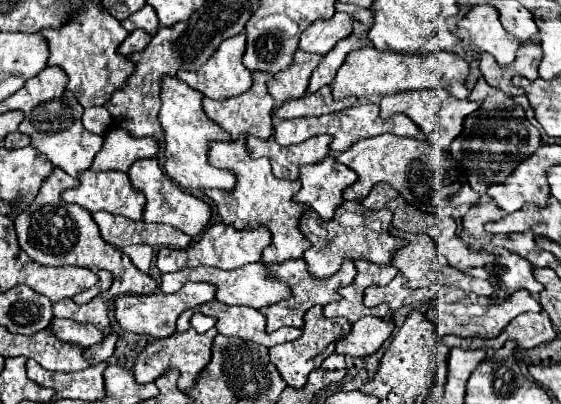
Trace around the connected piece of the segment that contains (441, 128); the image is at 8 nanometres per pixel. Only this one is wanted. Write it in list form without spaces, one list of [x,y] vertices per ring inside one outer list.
[[[429,88],[429,90],[419,90],[419,92],[399,92],[395,96],[381,98],[381,116],[383,118],[391,118],[397,112],[409,116],[419,126],[419,130],[427,136],[427,140],[433,148],[449,148],[449,144],[461,134],[463,120],[471,112],[475,112],[477,108],[479,108],[479,102],[457,100],[445,88]]]

